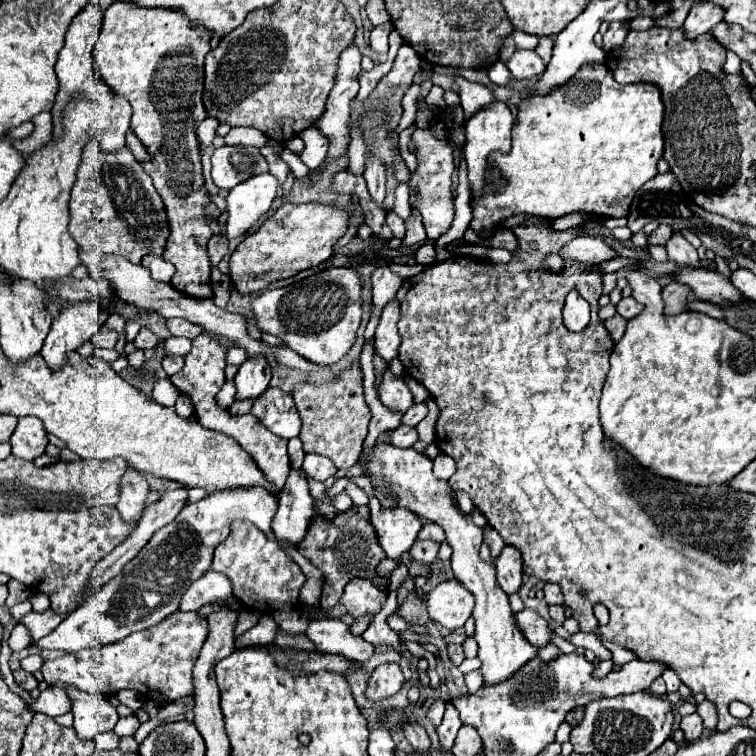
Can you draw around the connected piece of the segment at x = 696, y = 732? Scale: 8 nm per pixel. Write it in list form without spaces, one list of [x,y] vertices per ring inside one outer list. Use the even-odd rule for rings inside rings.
[[[695,712],[695,714],[689,714],[689,716],[681,718],[681,730],[685,732],[685,740],[687,740],[687,742],[699,740],[699,738],[701,738],[701,732],[703,732],[701,716]]]

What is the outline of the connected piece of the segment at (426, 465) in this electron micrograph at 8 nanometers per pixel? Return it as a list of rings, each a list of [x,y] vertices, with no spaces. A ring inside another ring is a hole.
[[[377,444],[369,456],[361,456],[359,462],[367,462],[369,476],[375,486],[375,494],[385,508],[391,508],[391,500],[395,506],[403,506],[415,512],[419,518],[427,518],[439,524],[445,534],[447,542],[453,548],[451,566],[455,578],[475,596],[475,640],[479,644],[477,658],[481,660],[481,676],[485,686],[495,686],[503,680],[509,680],[519,668],[523,668],[531,658],[535,658],[535,648],[523,640],[519,628],[515,628],[513,610],[507,602],[507,594],[499,588],[495,580],[495,566],[493,562],[481,562],[479,546],[483,542],[483,528],[475,526],[469,514],[461,512],[451,486],[445,480],[437,480],[431,474],[431,460],[413,450],[413,448],[395,448],[391,444]]]

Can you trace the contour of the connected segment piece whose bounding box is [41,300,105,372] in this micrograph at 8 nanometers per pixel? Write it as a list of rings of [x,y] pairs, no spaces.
[[[75,302],[59,312],[51,324],[51,332],[45,338],[41,356],[55,372],[67,364],[71,352],[89,342],[105,320],[105,312],[95,302]]]

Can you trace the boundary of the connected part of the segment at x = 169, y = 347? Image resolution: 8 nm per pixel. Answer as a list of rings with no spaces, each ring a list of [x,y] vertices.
[[[167,338],[165,344],[165,354],[177,354],[177,356],[185,356],[191,350],[191,340],[189,338]]]

